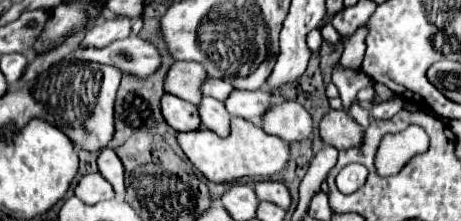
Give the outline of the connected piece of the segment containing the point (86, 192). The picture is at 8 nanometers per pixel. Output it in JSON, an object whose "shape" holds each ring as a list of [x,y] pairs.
{"shape":[[[100,173],[84,175],[74,193],[86,205],[96,205],[98,201],[106,201],[106,199],[114,199],[116,197],[112,185]]]}

